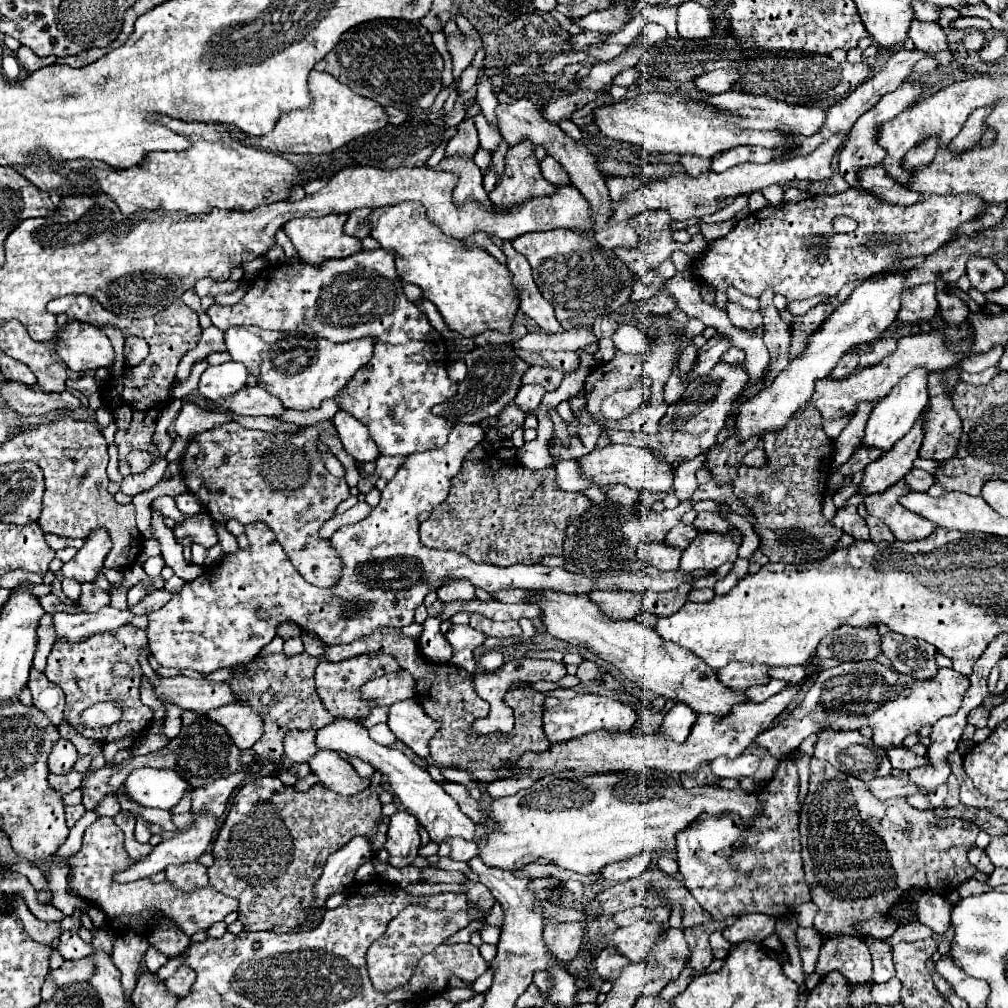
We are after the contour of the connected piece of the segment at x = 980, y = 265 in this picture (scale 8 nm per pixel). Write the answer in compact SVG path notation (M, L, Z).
M973 258L967 262L967 276L971 280L971 286L977 288L979 292L989 292L1005 286L1007 278L1003 272L997 268L995 262L989 258Z

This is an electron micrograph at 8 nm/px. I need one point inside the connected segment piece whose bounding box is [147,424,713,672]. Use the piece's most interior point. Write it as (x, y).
(211, 624)

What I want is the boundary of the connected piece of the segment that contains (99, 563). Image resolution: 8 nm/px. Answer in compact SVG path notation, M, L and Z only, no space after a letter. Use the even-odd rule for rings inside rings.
M95 528L91 536L85 538L85 546L75 554L73 560L63 564L63 574L67 578L75 578L77 582L93 582L97 572L103 568L103 560L109 554L113 542L109 532L103 528Z

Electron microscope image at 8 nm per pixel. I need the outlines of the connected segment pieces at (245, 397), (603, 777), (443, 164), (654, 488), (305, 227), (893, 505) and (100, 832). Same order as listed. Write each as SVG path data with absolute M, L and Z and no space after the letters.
M253 386L253 388L243 388L237 394L231 394L227 398L219 398L213 402L213 406L209 404L203 410L213 410L213 408L221 408L221 410L231 410L239 416L279 416L285 408L281 406L279 398L273 398L267 390L263 390L261 386Z
M641 770L641 772L621 772L621 774L597 774L597 776L583 776L573 780L573 772L559 772L547 774L539 778L531 788L519 790L513 796L495 798L489 806L489 820L495 822L493 830L487 830L485 824L477 824L475 834L477 838L485 838L485 844L479 846L475 840L463 838L447 838L445 842L451 846L451 860L469 862L471 858L479 856L487 866L501 868L501 870L521 870L527 864L537 862L537 858L545 858L547 862L561 866L565 870L573 870L577 874L599 872L603 866L611 862L619 862L631 858L639 852L675 852L675 836L681 832L689 822L693 822L701 812L723 812L733 810L745 822L751 822L759 814L759 804L753 794L743 792L741 788L725 790L717 786L695 786L685 790L681 786L669 786L665 774L659 770Z
M451 156L443 158L433 170L443 170L443 172L455 172L459 174L459 184L455 188L455 202L463 204L465 200L481 200L485 206L491 206L489 196L483 188L483 174L475 166L475 162L467 162L467 158Z
M609 444L605 448L595 448L577 462L579 472L583 478L587 478L595 486L605 484L623 484L627 488L633 488L637 492L649 490L649 492L667 492L673 486L673 472L675 468L669 466L669 462L661 462L651 450L637 448L637 446L625 446L625 444Z
M329 214L329 216L321 216L321 218L303 216L303 218L289 220L283 226L283 230L291 238L291 242L297 248L299 258L303 262L313 264L313 266L321 266L321 262L335 260L335 258L347 258L347 256L353 256L353 254L357 254L357 252L363 250L359 238L349 236L349 234L343 232L345 222L347 222L347 214Z
M897 482L897 486L891 486L891 490L887 490L885 494L871 494L869 498L865 498L869 516L883 520L895 534L895 538L903 542L927 538L935 530L931 522L925 522L925 518L917 518L917 514L897 504L897 498L907 492L909 488L905 486L905 482Z
M99 816L85 830L83 846L79 854L69 858L73 890L89 904L99 906L105 912L107 920L111 922L109 928L119 934L123 934L123 930L129 930L129 928L147 934L147 930L153 926L155 920L169 918L175 924L179 924L179 928L185 934L193 936L195 932L207 930L211 924L223 920L229 912L237 910L235 898L229 898L213 890L211 886L207 886L205 890L193 890L193 894L181 894L179 890L173 890L169 882L153 884L149 878L141 882L131 882L131 884L113 882L113 874L117 874L117 870L125 870L125 866L131 866L131 864L133 860L127 856L123 848L123 832L113 822L113 818L107 818L107 816Z

